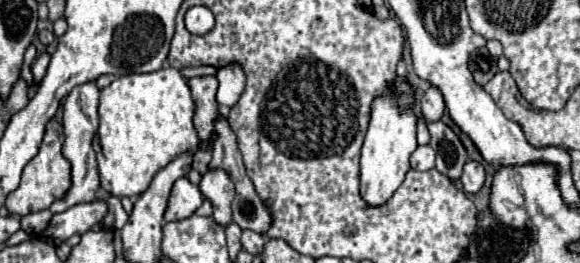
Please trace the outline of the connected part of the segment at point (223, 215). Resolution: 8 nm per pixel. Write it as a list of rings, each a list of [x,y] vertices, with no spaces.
[[[208,169],[200,181],[200,191],[214,205],[214,221],[218,221],[222,227],[230,225],[230,201],[234,199],[234,181],[230,175],[222,169]]]

